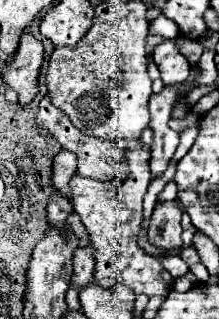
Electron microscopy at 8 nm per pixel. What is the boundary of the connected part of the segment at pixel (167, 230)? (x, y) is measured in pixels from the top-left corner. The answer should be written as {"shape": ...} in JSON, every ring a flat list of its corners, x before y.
{"shape":[[175,201,157,203,151,223,149,223,149,241,161,249,183,247,181,241,181,209]]}

